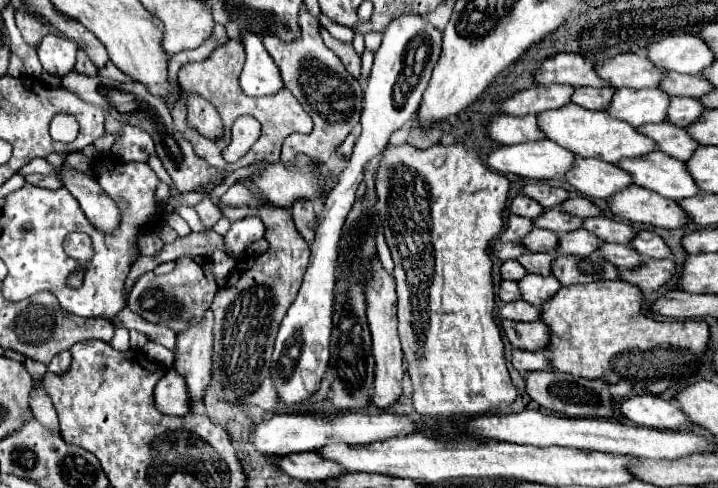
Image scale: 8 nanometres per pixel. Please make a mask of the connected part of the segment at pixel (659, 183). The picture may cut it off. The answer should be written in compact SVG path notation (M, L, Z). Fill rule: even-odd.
M661 150L633 160L621 160L617 166L627 170L637 186L653 190L671 200L683 200L701 194L701 188L689 174L687 164Z

